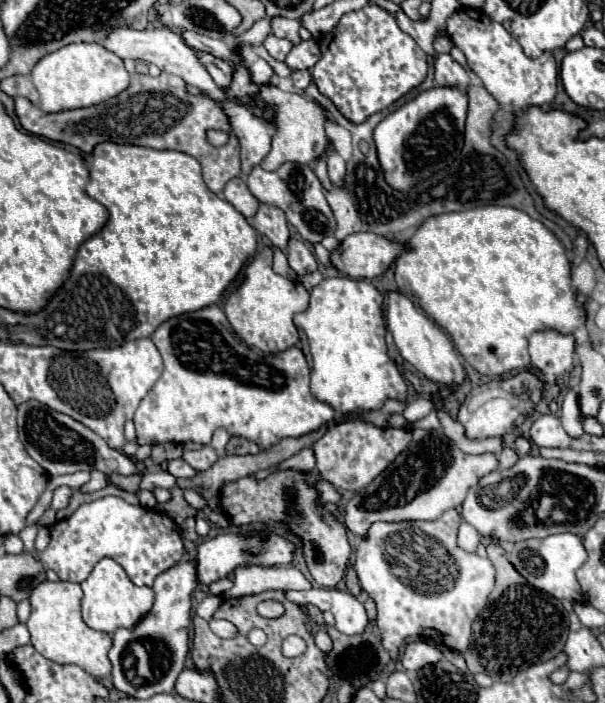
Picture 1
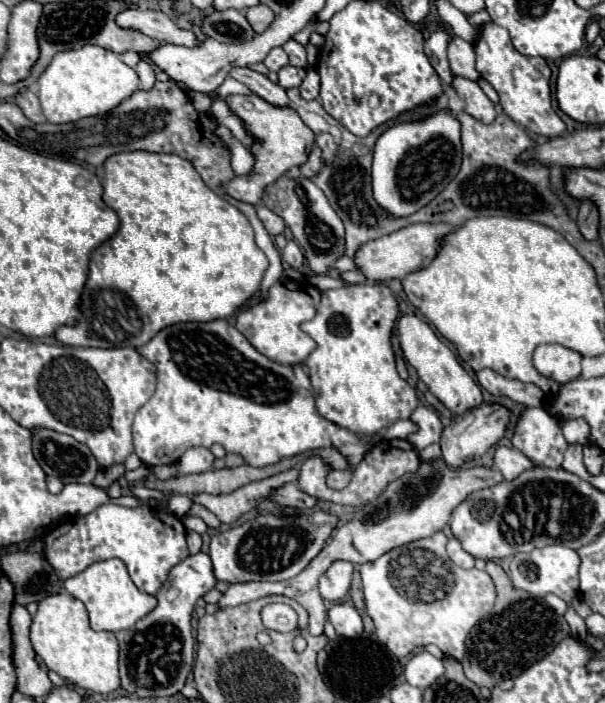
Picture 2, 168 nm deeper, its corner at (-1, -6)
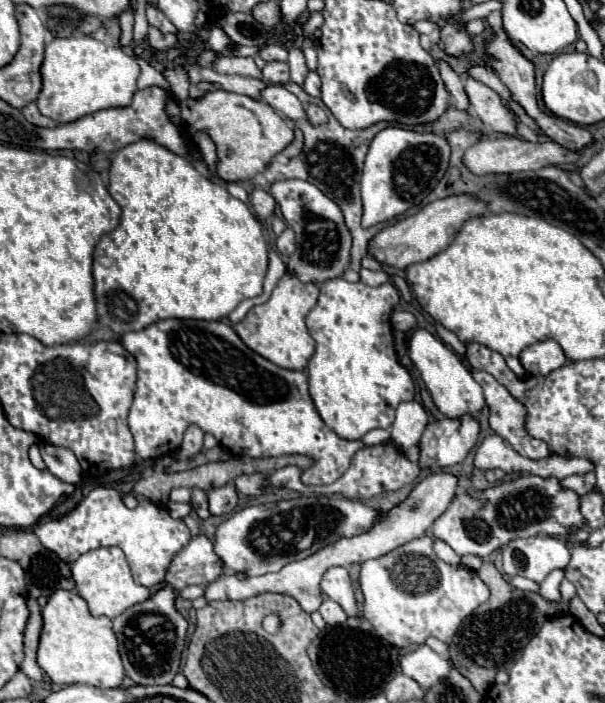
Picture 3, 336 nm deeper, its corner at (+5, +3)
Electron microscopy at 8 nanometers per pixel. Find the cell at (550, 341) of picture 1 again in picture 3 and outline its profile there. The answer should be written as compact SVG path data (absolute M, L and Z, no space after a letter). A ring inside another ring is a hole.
M551 338L527 346L521 352L519 360L521 360L523 368L531 374L551 374L553 370L557 370L569 362L563 348Z

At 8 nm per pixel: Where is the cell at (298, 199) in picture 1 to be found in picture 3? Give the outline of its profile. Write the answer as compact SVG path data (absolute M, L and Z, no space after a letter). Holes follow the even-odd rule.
M279 180L269 186L269 194L277 200L285 222L293 228L297 236L297 250L287 262L291 274L301 278L301 282L321 284L329 278L337 278L349 266L351 234L343 222L339 206L329 200L315 184L305 180Z

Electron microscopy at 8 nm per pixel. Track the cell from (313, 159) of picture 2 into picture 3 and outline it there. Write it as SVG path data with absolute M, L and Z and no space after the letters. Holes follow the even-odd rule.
M295 128L295 140L283 150L283 154L285 154L287 158L295 158L301 150L303 150L303 132L301 132L299 128Z

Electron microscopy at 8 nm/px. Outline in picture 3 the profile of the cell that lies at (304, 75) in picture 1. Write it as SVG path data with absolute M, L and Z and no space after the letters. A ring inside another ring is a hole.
M309 72L305 82L303 82L303 90L309 94L309 96L319 96L321 94L321 80L317 76L317 72Z

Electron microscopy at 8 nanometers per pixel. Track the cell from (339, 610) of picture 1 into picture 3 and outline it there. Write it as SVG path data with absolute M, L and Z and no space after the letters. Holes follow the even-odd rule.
M329 598L323 600L319 612L329 626L337 626L337 624L343 624L347 620L347 614L343 612L343 608L335 600L329 600Z

